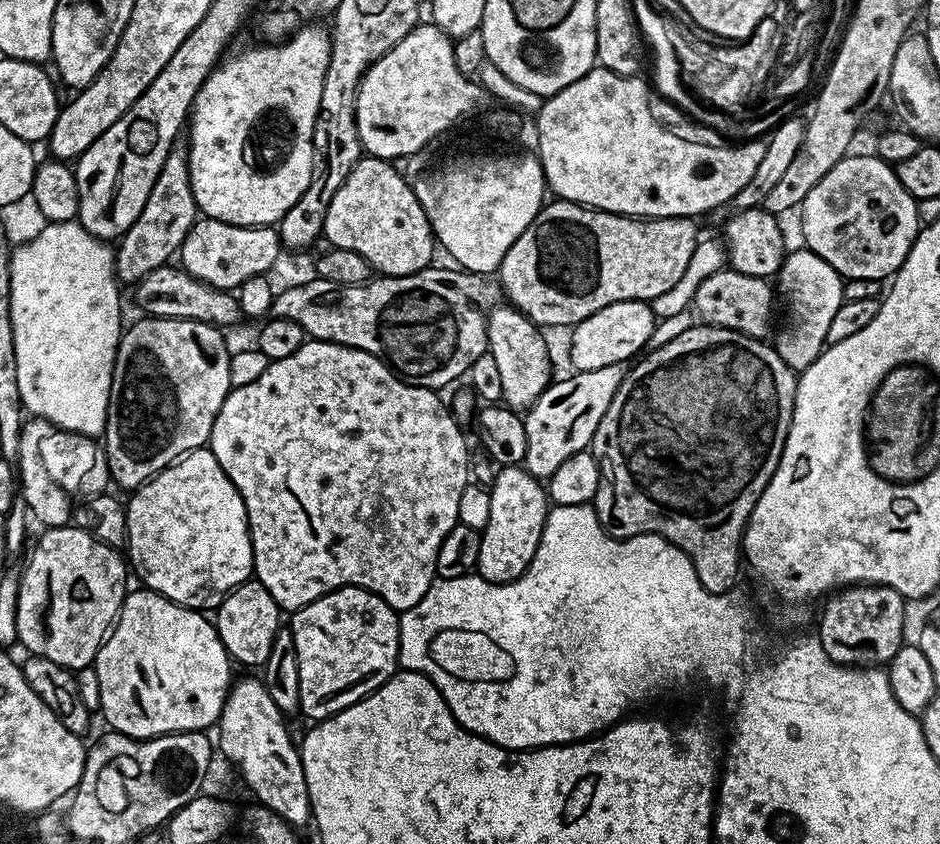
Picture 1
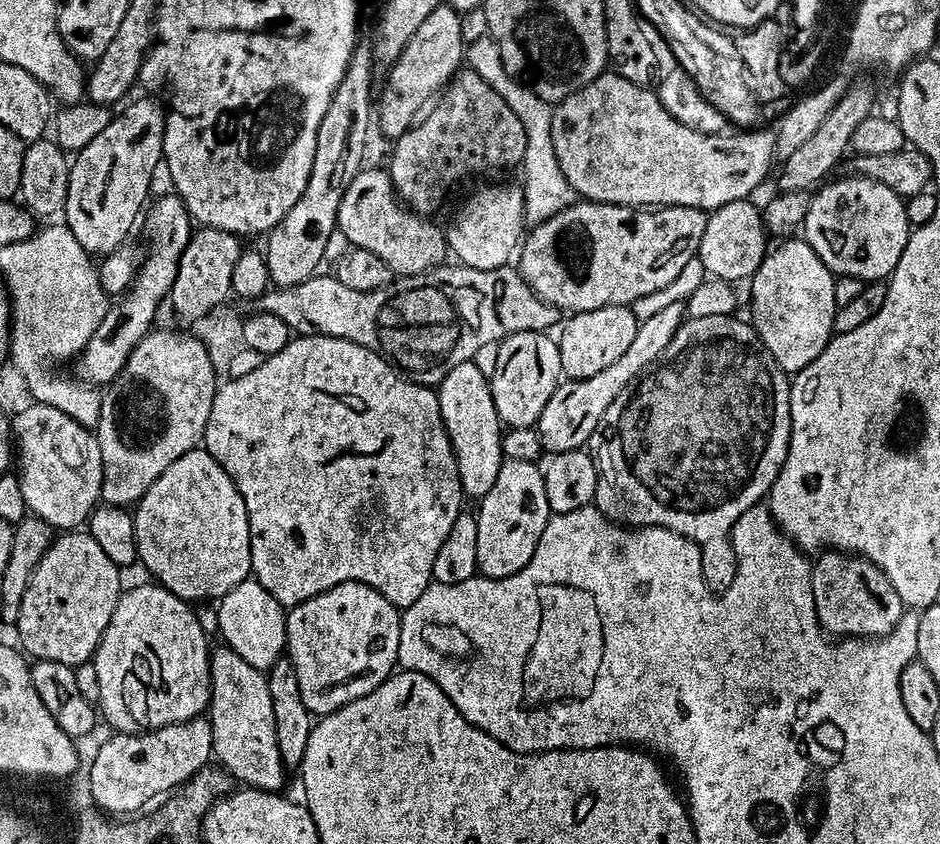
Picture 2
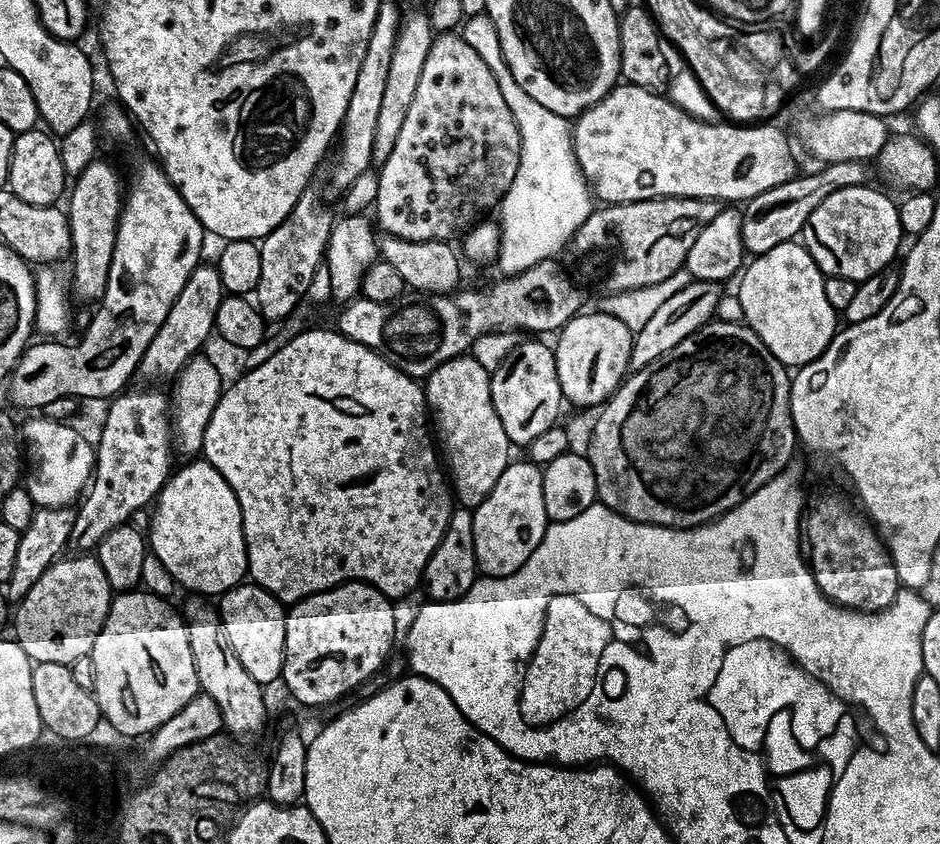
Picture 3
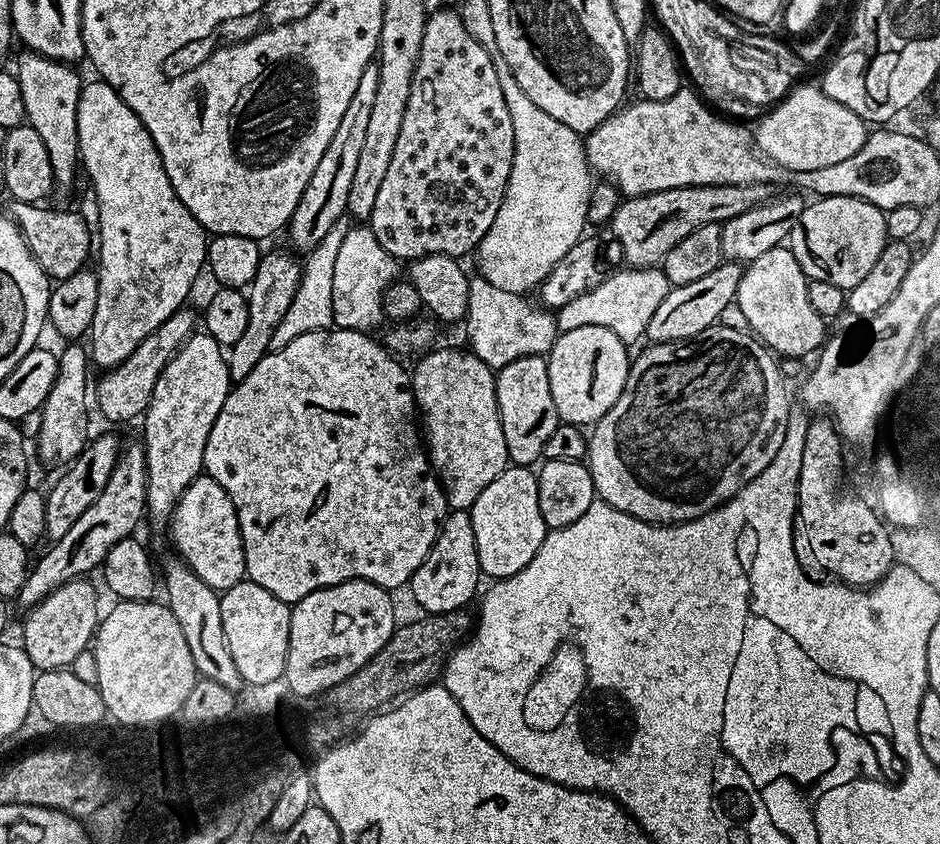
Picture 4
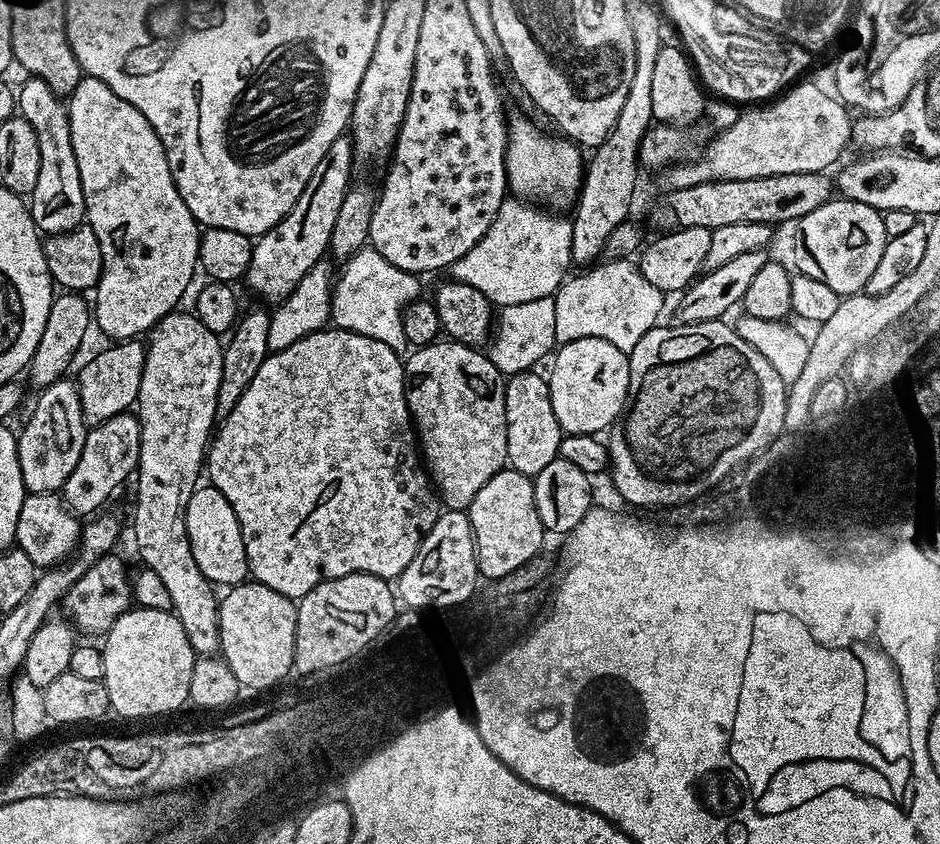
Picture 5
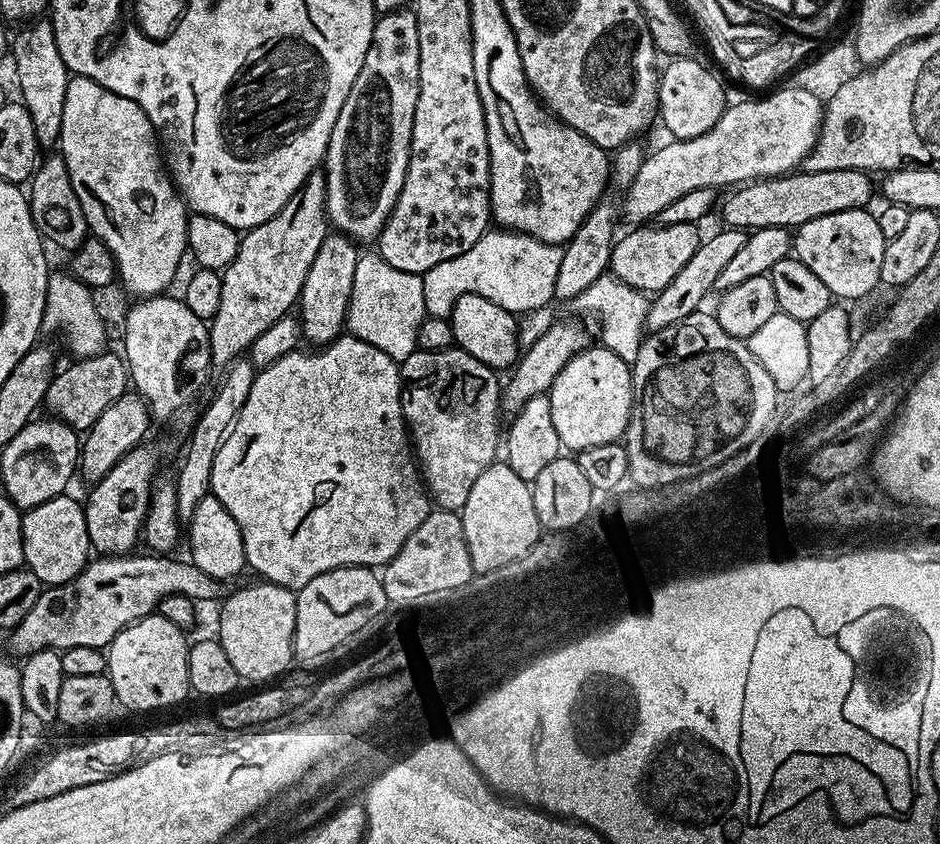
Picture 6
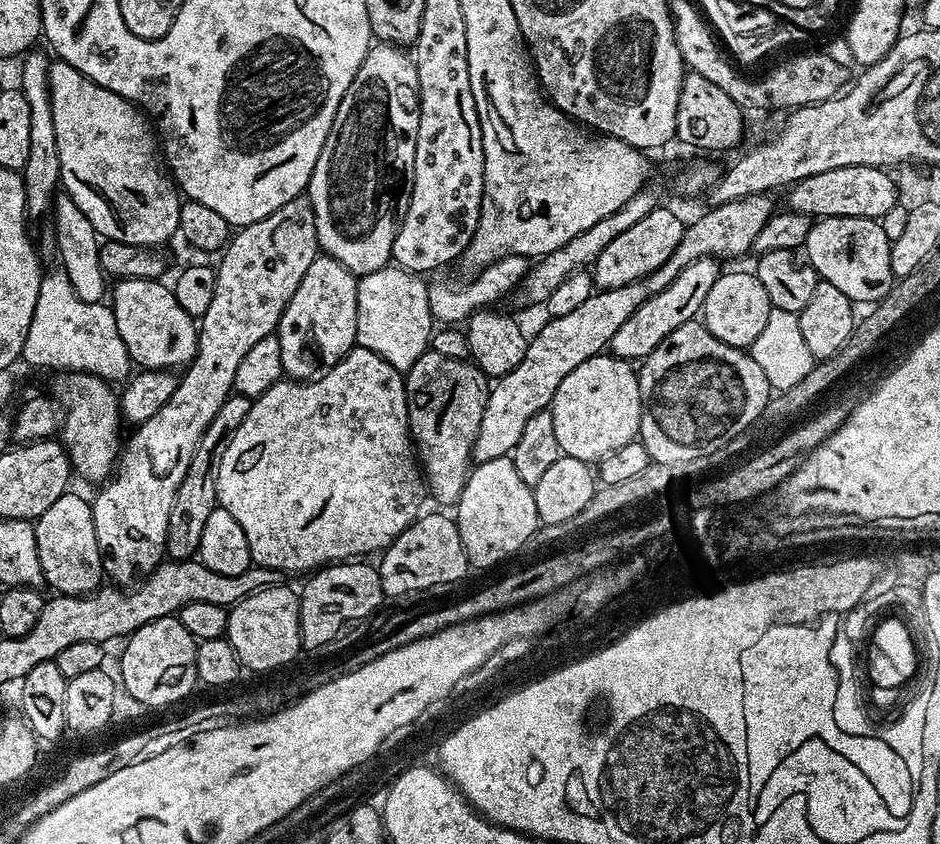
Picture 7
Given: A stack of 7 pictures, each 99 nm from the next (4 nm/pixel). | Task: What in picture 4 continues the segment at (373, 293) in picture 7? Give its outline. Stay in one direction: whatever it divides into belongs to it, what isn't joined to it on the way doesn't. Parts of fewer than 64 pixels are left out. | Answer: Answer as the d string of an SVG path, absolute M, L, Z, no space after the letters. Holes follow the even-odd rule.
M358 224L348 231L341 249L338 250L337 261L334 265L333 305L331 306L333 325L356 331L373 331L372 328L385 319L381 298L385 289L399 277L398 268L400 268L399 261L383 249L382 244L374 238L371 227Z

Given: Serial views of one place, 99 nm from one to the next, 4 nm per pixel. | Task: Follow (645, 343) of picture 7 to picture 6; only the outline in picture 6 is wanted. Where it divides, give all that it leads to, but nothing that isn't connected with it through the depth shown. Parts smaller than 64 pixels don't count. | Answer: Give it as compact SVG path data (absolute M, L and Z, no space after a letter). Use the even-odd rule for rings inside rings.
M724 226L721 229L721 232L714 233L709 240L708 237L701 239L698 250L694 250L694 258L690 258L690 262L686 262L686 266L678 270L674 282L651 297L644 324L648 332L657 332L666 326L674 326L674 322L682 322L682 318L703 305L700 303L707 298L708 291L713 291L718 274L722 274L723 268L734 259L734 254L738 254L745 237L745 233L739 228Z

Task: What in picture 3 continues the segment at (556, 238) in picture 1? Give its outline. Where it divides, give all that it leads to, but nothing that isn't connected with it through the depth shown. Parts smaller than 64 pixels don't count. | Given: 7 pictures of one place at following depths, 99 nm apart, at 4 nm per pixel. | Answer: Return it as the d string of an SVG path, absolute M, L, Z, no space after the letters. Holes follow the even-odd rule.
M661 196L659 200L635 200L625 204L604 204L597 207L578 226L572 236L571 247L584 254L613 252L612 269L608 284L613 293L634 290L636 287L653 286L670 278L684 268L684 256L694 246L694 238L720 212L721 201Z

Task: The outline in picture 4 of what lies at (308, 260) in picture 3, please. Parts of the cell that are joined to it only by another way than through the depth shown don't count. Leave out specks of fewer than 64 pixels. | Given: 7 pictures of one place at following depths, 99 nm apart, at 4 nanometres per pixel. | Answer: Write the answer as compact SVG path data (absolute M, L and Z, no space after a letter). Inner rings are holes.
M265 251L260 257L258 274L254 274L252 283L246 289L248 298L248 317L246 318L246 331L242 338L234 342L226 352L228 361L228 373L233 382L239 382L262 362L262 358L270 351L270 338L274 338L274 329L278 322L282 322L286 310L290 310L290 302L294 302L294 294L300 285L300 273L302 264L299 259L295 260L288 252Z

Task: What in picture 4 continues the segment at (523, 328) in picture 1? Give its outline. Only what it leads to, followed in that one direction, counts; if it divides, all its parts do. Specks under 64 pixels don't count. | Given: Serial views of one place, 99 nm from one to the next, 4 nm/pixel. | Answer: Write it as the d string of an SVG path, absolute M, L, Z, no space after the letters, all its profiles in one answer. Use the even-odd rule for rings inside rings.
M532 355L502 367L496 375L496 397L509 461L517 467L533 465L533 461L544 453L546 438L560 423L553 395L550 394L547 359Z

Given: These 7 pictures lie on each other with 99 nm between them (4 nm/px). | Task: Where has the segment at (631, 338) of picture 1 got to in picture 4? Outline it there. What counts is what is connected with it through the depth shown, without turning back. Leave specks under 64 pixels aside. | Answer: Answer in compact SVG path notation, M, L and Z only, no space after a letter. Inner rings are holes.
M605 326L566 330L557 335L546 355L550 394L554 398L559 419L566 424L591 426L618 402L626 386L630 367L629 345Z

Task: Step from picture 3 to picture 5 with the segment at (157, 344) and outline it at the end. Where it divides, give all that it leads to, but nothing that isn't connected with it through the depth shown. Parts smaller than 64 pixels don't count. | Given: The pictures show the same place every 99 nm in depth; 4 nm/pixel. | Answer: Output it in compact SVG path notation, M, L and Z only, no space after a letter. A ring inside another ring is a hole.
M143 339L113 343L92 357L76 376L83 416L89 427L101 424L114 414L129 411L141 389L142 370L145 368L146 344Z

